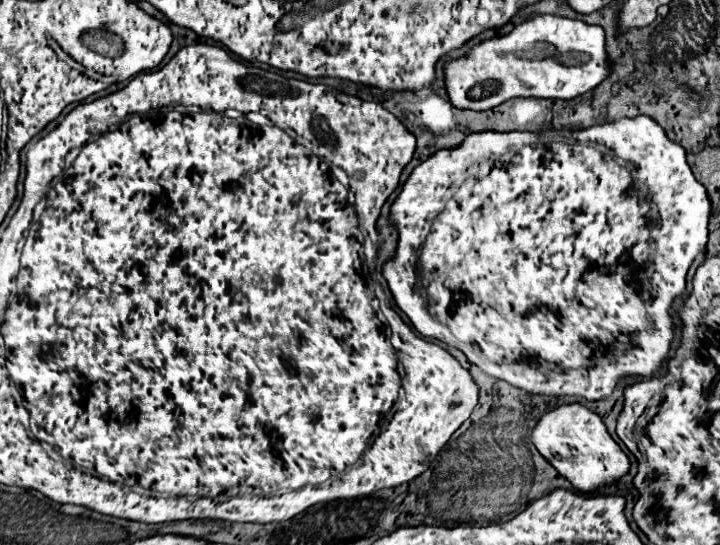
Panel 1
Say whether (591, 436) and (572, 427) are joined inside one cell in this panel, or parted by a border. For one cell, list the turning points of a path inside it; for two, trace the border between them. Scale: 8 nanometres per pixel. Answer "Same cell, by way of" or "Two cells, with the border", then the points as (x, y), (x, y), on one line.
Same cell, by way of (581, 435)

